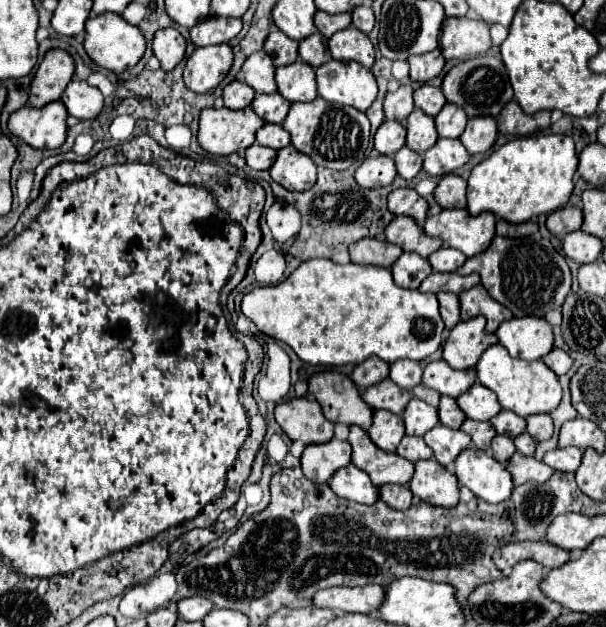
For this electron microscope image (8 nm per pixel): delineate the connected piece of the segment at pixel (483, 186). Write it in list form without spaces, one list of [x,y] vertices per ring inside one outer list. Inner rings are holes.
[[[550,133],[512,139],[472,169],[466,195],[468,211],[470,215],[490,211],[508,223],[524,223],[542,213],[552,213],[568,203],[576,165],[576,147],[568,135]]]

